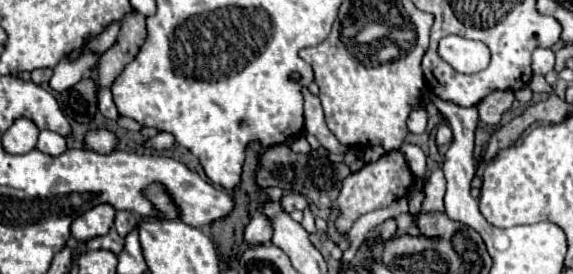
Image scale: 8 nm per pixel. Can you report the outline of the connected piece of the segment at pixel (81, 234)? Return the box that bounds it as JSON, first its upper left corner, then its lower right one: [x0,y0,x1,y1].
[71,205,115,243]

